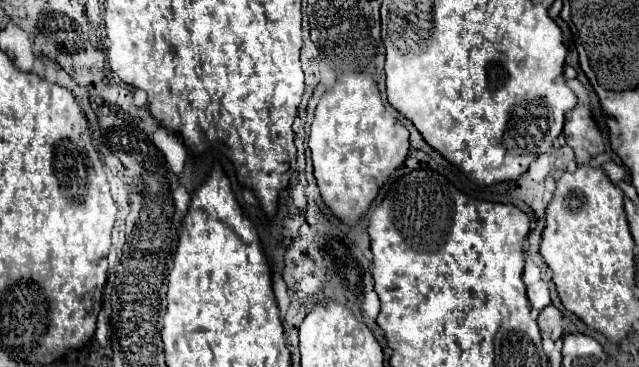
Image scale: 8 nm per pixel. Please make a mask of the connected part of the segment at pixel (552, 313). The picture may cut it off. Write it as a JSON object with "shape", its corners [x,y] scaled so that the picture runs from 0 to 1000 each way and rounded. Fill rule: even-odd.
{"shape":[[[854,834],[845,861],[842,861],[842,894],[848,905],[851,921],[864,921],[864,926],[873,926],[879,916],[879,856],[870,834]]]}

